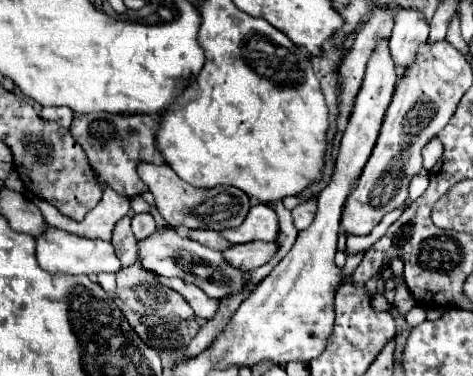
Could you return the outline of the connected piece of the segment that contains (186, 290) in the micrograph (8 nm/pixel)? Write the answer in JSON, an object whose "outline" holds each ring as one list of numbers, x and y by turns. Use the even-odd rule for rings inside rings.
{"outline":[[160,278,160,282,164,282,166,286,170,286,176,292,180,292,186,298,186,302,192,306,192,310,198,318,212,320,216,316,220,302,206,296,198,286,192,286,190,282,184,282,180,278]]}

